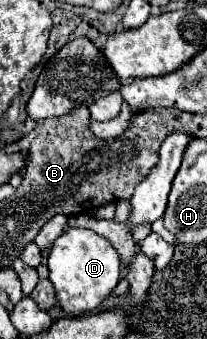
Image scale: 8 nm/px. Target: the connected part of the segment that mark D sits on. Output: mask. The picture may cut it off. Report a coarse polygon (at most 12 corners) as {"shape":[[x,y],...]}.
{"shape":[[69,228],[47,266],[71,316],[95,310],[121,278],[97,232]]}

